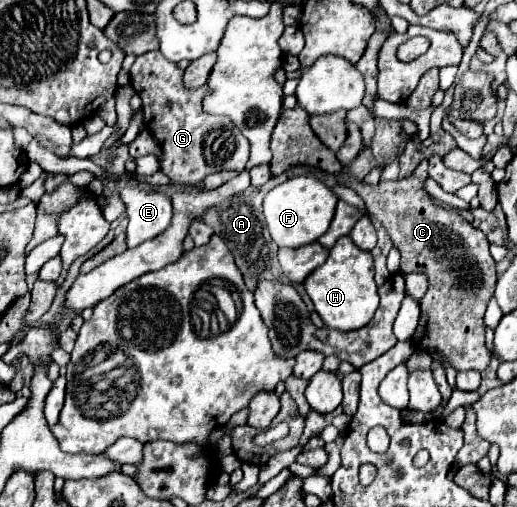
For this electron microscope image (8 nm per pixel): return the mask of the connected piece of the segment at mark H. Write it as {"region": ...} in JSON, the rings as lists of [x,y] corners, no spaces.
{"region":[[[342,236],[334,244],[328,260],[304,280],[304,288],[324,324],[334,330],[358,330],[374,318],[374,312],[378,308],[372,254],[358,248],[348,236]]]}

